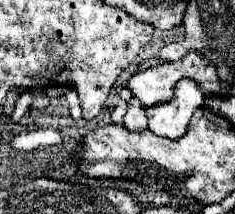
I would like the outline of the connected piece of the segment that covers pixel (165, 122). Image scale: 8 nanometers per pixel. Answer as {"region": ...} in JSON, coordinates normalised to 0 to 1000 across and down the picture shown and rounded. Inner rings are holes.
{"region":[[[774,369],[740,407],[740,453],[698,491],[647,491],[621,509],[630,603],[681,640],[757,650],[791,621],[809,547],[834,500],[868,491],[877,444],[843,416],[834,379]]]}

